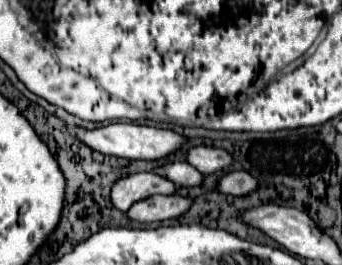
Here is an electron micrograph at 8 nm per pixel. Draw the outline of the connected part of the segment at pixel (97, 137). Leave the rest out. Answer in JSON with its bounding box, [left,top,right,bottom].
[69,122,185,160]

